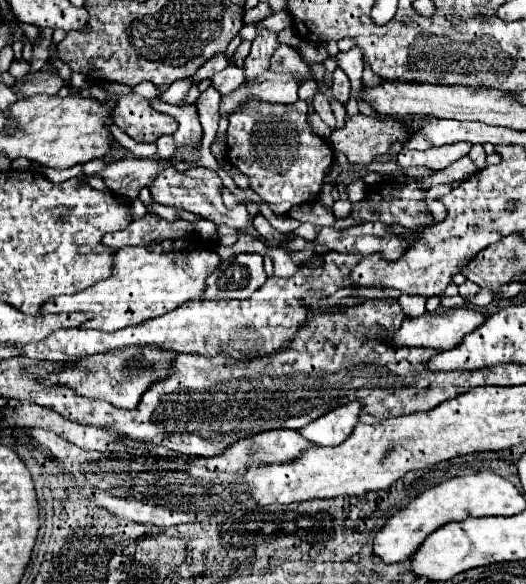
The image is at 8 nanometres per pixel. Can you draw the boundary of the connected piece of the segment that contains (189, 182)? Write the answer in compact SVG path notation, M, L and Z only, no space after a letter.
M167 167L165 171L159 171L157 177L151 181L149 191L153 195L153 199L161 205L173 205L191 213L197 213L203 219L209 219L217 225L229 225L235 229L247 229L247 225L251 223L251 215L247 211L245 205L237 205L235 209L227 209L221 201L221 179L215 171L211 169L189 169L185 173L179 173L175 167Z

